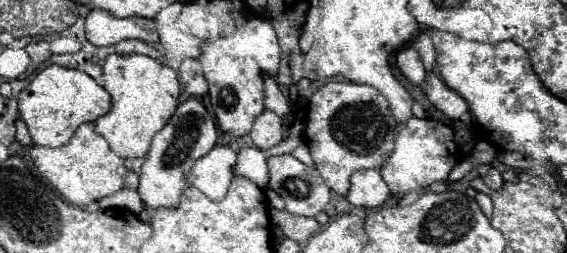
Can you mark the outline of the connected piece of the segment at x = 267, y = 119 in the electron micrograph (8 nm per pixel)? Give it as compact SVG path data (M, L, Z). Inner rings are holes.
M263 110L255 124L253 124L253 130L251 130L251 140L253 144L259 148L259 150L267 150L275 144L279 144L283 140L283 124L281 124L281 118L271 112L271 110Z

